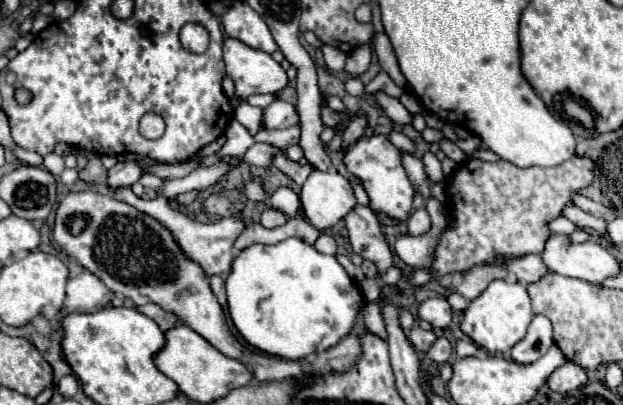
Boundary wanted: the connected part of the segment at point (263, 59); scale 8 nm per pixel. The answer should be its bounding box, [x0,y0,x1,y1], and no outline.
[223,38,287,108]

